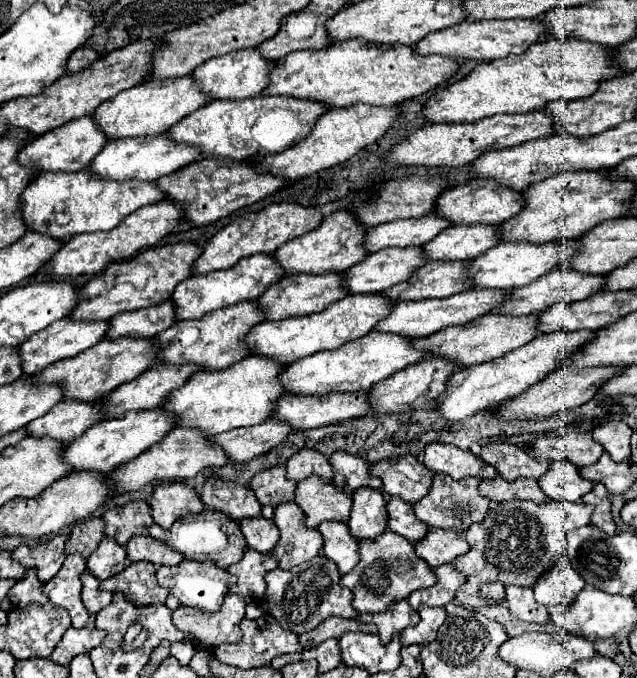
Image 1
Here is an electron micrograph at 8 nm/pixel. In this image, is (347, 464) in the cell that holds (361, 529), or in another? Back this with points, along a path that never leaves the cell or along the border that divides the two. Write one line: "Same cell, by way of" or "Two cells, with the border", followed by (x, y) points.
Two cells, with the border (351, 495), (354, 491), (356, 491), (356, 489), (361, 489), (362, 487), (383, 490)

